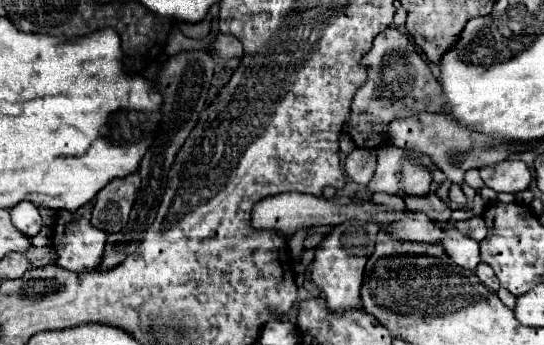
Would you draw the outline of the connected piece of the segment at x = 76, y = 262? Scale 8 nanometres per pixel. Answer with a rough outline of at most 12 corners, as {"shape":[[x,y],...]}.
{"shape":[[93,202],[57,212],[57,266],[99,266],[107,234],[89,222]]}

